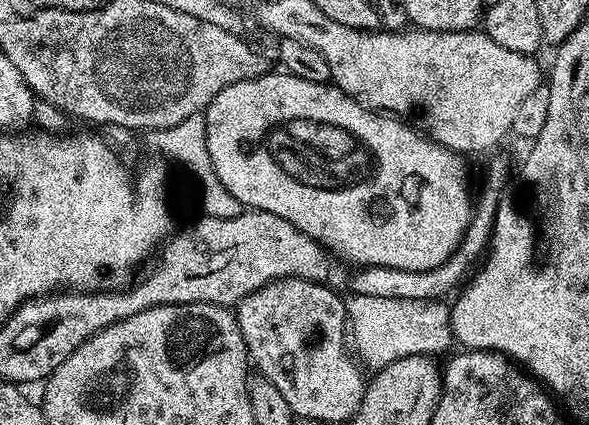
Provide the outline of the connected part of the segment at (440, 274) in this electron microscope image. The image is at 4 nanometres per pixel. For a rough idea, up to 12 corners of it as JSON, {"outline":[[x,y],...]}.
{"outline":[[495,156],[463,240],[423,272],[358,269],[352,293],[391,299],[448,297],[489,247],[509,188]]}

